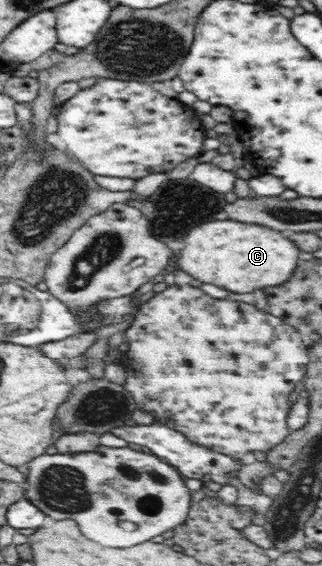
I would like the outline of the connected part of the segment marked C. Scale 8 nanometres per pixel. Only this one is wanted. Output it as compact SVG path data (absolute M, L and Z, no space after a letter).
M212 221L194 227L184 237L184 249L178 255L178 267L202 283L212 283L230 291L248 293L258 287L283 284L291 279L300 262L299 247L274 229L238 221Z

